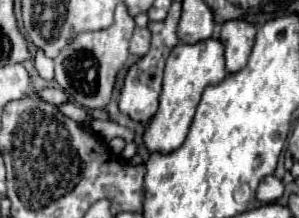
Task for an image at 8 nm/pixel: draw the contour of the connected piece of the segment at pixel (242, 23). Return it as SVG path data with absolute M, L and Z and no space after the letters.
M244 18L238 20L228 20L222 24L222 34L220 40L226 48L226 68L228 72L236 72L244 68L248 62L250 50L254 46L254 36L256 36L256 26L252 22L246 22Z

